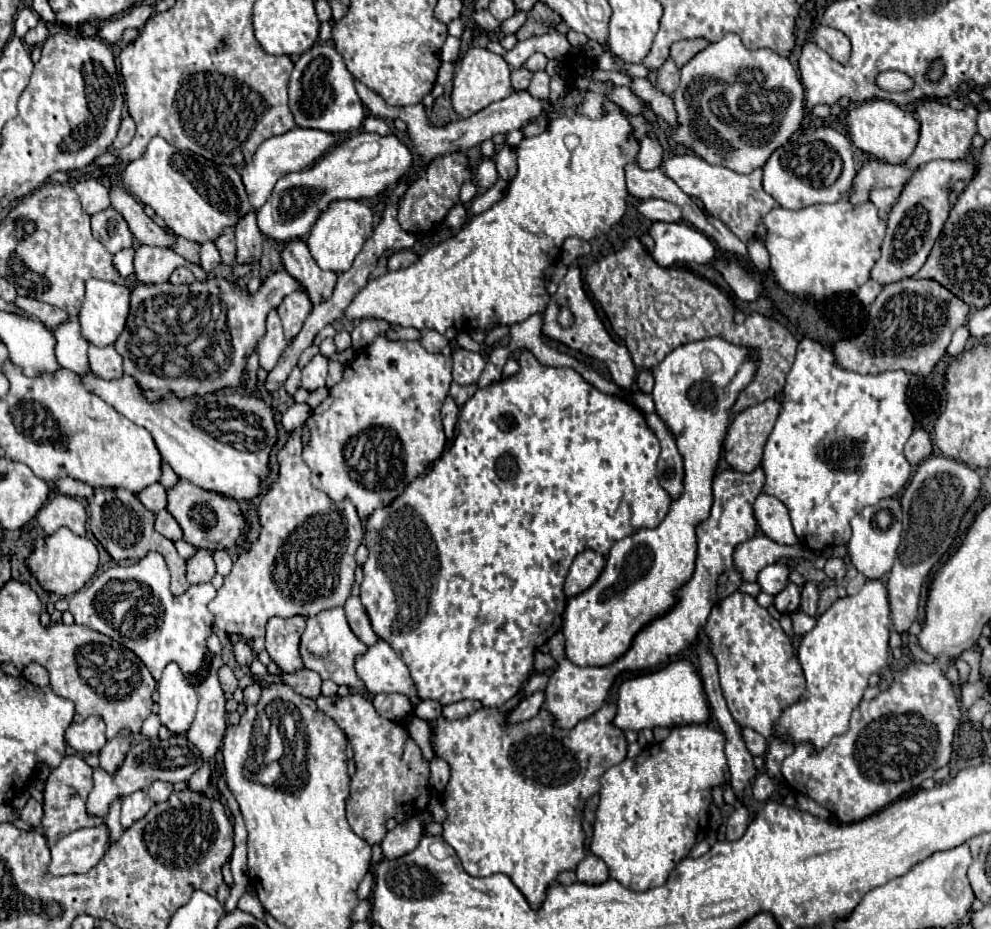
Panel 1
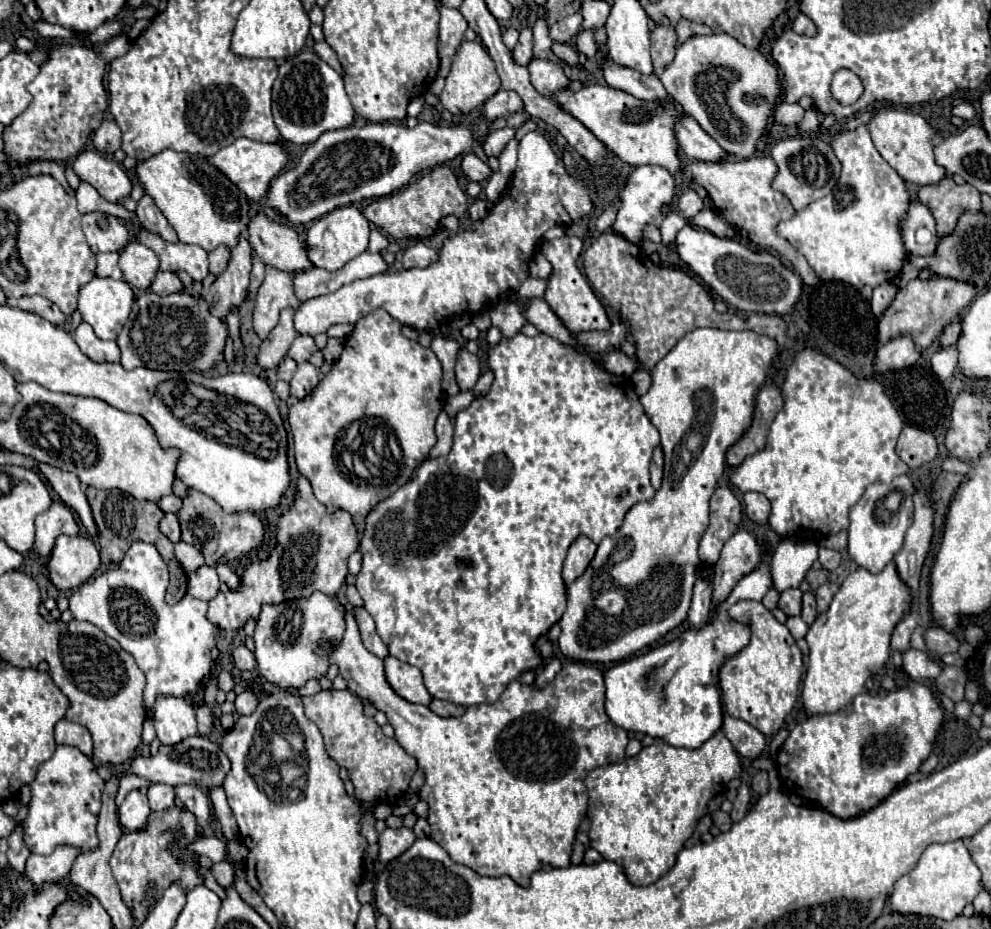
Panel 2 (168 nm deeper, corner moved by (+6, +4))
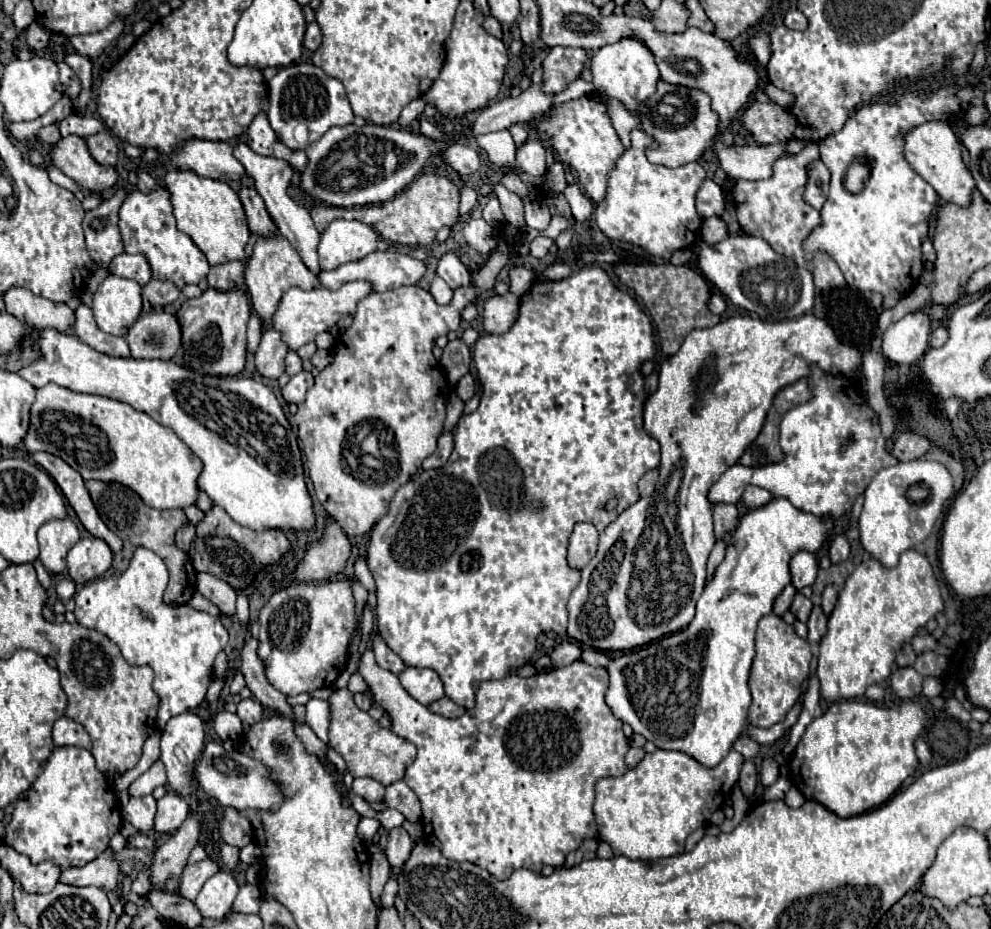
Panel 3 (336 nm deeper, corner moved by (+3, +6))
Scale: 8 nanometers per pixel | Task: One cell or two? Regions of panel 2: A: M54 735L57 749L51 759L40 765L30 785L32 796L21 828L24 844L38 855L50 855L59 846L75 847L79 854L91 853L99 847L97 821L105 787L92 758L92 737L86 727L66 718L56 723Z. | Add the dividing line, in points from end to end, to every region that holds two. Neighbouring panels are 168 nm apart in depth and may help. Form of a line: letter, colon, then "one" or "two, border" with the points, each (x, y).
A: two, border (57, 745), (69, 744), (76, 746), (87, 756), (91, 757)

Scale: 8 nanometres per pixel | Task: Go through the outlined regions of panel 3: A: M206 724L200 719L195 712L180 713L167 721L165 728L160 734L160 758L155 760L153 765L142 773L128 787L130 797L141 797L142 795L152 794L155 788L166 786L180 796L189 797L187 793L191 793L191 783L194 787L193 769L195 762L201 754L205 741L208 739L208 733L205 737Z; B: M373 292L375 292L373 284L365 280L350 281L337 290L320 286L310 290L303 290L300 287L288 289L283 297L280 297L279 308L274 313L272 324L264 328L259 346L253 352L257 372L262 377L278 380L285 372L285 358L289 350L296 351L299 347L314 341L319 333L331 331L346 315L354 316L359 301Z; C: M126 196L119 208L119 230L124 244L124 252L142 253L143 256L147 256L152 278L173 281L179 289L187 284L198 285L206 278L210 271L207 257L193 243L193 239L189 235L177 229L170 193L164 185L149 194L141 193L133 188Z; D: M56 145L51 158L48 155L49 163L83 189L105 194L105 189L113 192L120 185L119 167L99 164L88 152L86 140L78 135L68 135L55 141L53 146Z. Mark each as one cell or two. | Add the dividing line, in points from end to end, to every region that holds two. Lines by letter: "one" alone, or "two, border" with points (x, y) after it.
A: two, border (160, 757), (166, 771), (167, 784)
B: two, border (271, 325), (281, 337), (290, 349)
C: one
D: one

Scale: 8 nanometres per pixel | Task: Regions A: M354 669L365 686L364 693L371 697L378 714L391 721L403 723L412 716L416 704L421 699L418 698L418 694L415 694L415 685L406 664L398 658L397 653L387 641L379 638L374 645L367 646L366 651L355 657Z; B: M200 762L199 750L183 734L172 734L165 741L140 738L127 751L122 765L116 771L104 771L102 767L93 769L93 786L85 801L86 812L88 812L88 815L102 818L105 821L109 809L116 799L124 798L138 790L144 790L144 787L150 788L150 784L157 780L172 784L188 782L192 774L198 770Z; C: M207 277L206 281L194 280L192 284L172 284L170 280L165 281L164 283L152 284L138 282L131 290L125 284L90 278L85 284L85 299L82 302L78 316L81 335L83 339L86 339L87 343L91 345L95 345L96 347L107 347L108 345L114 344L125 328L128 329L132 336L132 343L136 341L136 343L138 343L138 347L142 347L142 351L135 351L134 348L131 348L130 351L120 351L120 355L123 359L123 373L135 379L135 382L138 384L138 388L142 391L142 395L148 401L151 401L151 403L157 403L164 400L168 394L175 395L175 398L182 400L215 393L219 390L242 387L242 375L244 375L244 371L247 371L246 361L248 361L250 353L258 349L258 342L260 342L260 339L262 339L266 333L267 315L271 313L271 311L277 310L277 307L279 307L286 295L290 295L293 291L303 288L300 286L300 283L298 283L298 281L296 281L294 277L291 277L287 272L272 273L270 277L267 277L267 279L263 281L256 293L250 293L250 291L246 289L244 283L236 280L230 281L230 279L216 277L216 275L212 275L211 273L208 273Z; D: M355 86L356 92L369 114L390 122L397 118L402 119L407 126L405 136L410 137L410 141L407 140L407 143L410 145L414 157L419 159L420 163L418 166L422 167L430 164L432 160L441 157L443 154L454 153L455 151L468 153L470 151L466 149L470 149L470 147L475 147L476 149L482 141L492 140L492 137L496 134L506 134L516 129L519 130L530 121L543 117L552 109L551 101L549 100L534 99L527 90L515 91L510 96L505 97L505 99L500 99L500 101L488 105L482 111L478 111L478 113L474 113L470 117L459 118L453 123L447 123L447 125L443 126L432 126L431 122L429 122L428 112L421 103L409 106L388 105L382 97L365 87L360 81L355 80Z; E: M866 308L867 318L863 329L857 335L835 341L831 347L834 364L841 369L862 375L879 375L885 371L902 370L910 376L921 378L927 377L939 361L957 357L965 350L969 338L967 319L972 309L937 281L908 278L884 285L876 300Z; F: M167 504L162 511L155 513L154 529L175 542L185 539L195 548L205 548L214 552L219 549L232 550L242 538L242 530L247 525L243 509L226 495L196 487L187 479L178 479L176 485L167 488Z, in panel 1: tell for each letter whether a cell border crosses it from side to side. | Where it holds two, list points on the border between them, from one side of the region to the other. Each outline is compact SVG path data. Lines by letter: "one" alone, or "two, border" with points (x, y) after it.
A: two, border (371, 697), (378, 692), (402, 692), (414, 706)
B: one
C: two, border (131, 290), (129, 309), (125, 327)
D: one
E: two, border (966, 324), (962, 323), (952, 333), (945, 349), (944, 355), (946, 357)
F: two, border (166, 508), (181, 529), (183, 537)

